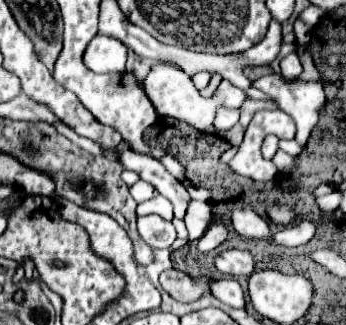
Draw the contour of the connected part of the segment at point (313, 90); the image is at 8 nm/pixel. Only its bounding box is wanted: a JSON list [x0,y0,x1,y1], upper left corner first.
[254,74,326,146]

